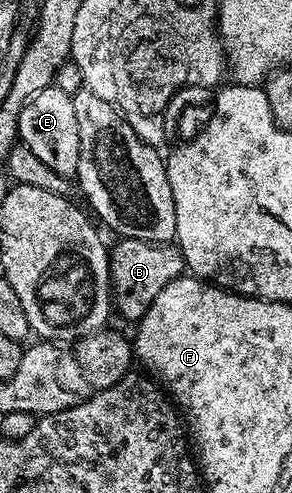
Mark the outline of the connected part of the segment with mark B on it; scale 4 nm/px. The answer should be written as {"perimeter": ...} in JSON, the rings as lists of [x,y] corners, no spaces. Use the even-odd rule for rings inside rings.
{"perimeter":[[[124,238],[116,241],[118,244],[112,245],[109,252],[109,283],[111,285],[111,300],[117,308],[132,322],[140,321],[141,316],[151,306],[151,302],[155,302],[155,298],[159,294],[159,290],[163,290],[163,286],[167,286],[171,281],[176,280],[178,276],[186,271],[185,259],[180,248],[176,243],[152,244],[151,242],[143,242],[142,240],[127,240]]]}

